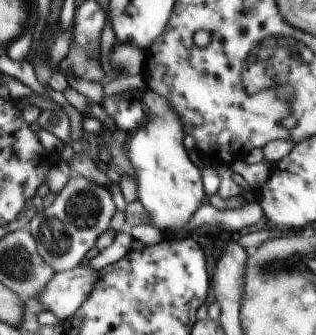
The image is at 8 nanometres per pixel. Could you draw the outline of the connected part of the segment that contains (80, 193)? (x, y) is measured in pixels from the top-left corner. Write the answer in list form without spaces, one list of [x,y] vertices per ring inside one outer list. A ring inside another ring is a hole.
[[[75,175],[52,206],[41,209],[30,222],[28,228],[38,240],[39,253],[59,273],[76,270],[85,264],[89,252],[97,246],[101,234],[111,228],[111,220],[117,214],[117,204],[109,187]]]

